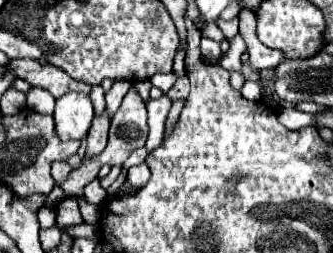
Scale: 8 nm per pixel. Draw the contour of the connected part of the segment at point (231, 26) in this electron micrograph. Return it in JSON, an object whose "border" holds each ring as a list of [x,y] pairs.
{"border":[[[235,17],[235,19],[231,19],[231,21],[221,21],[221,19],[217,19],[217,25],[221,27],[221,31],[223,31],[225,39],[227,39],[227,41],[233,41],[233,37],[237,35],[239,19],[237,19],[237,17]]]}

